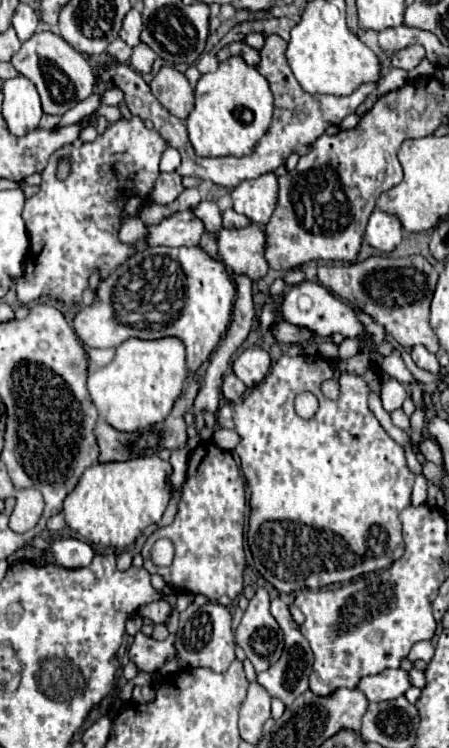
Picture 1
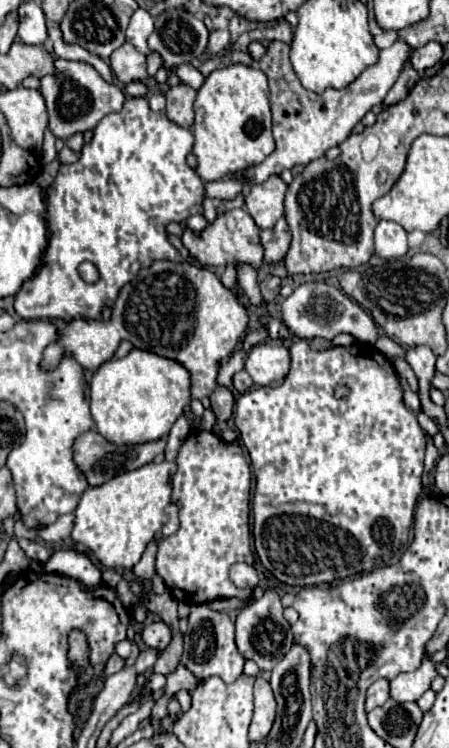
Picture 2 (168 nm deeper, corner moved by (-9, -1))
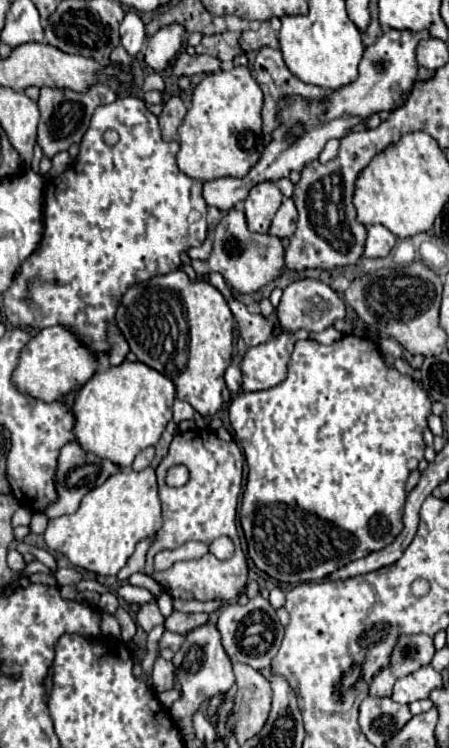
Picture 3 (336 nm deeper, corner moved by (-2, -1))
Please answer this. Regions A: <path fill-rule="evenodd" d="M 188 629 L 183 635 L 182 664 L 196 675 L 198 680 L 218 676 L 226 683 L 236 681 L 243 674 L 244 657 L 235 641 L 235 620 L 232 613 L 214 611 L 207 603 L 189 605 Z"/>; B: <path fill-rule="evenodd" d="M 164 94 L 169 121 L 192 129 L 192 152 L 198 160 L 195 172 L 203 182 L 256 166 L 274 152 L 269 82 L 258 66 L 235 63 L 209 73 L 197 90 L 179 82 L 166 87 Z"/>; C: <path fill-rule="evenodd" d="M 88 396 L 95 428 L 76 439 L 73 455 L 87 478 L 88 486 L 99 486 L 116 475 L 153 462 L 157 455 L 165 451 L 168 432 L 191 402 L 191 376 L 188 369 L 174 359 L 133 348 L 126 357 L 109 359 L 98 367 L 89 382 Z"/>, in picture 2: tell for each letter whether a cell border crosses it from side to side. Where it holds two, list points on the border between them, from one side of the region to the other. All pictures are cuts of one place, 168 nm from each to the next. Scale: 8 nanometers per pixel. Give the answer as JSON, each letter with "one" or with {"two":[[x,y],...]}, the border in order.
{"A":"one","B":{"two":[[197,90],[192,103],[194,111],[192,128]]},"C":{"two":[[94,429],[107,440],[116,444],[138,444],[161,436],[166,438]]}}

